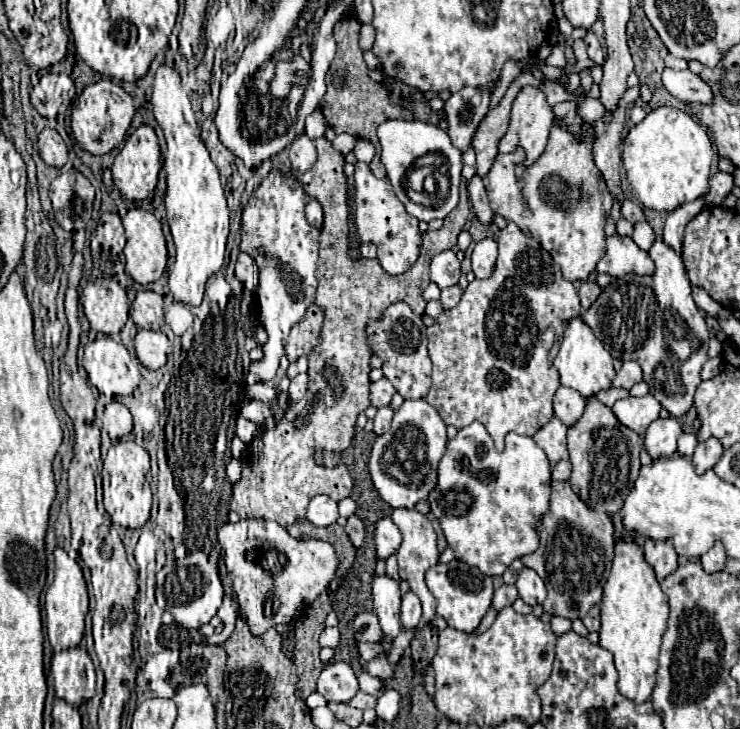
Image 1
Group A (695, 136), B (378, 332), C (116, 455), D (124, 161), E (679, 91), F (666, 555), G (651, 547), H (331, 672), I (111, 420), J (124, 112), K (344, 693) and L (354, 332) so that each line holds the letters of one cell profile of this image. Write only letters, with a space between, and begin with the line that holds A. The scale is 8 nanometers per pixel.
A
B
C
D
E
F G
H K
I
J
L

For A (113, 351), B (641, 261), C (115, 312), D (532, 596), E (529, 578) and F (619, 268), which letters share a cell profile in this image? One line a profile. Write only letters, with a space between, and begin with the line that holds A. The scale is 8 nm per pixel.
A
B F
C
D E

